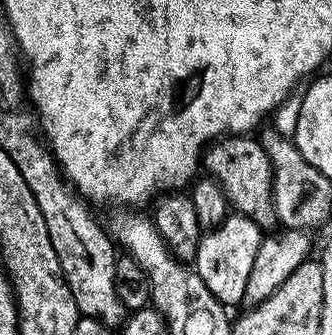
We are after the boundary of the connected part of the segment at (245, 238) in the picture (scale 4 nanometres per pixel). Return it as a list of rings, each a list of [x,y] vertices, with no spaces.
[[[231,213],[220,226],[206,232],[202,241],[199,242],[193,266],[205,282],[205,287],[224,306],[233,307],[235,304],[238,306],[242,302],[245,286],[262,238],[262,228],[259,228],[251,218]]]

